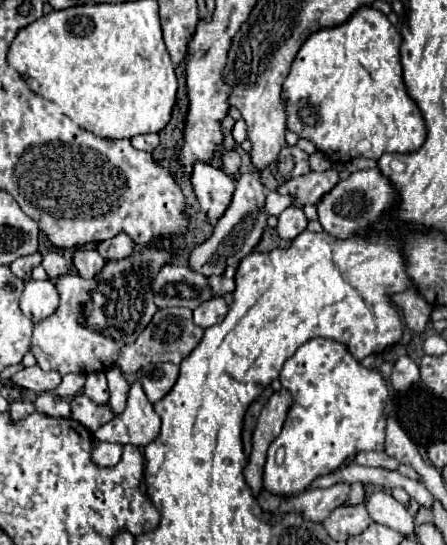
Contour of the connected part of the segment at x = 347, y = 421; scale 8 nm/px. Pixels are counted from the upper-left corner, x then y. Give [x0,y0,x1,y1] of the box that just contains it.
[265,338,389,496]

